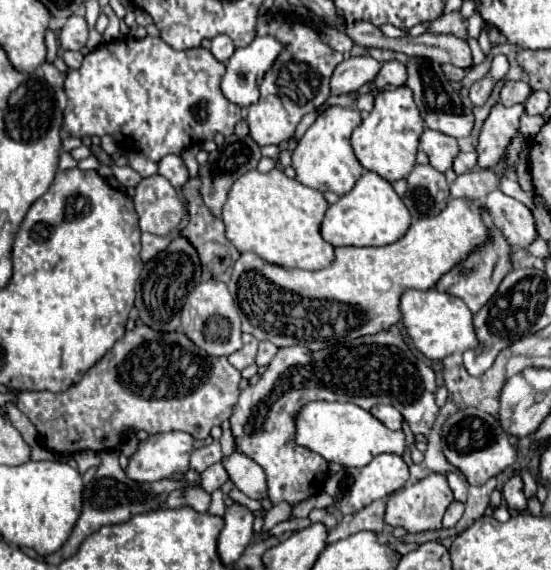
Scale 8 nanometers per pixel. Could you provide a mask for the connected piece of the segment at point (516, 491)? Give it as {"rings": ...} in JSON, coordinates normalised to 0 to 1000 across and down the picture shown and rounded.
{"rings":[[[940,832],[929,835],[929,839],[918,846],[918,853],[915,853],[915,860],[911,860],[911,870],[915,870],[915,877],[922,881],[922,888],[926,888],[929,895],[955,895],[951,849],[947,849],[947,839],[944,839]]]}

